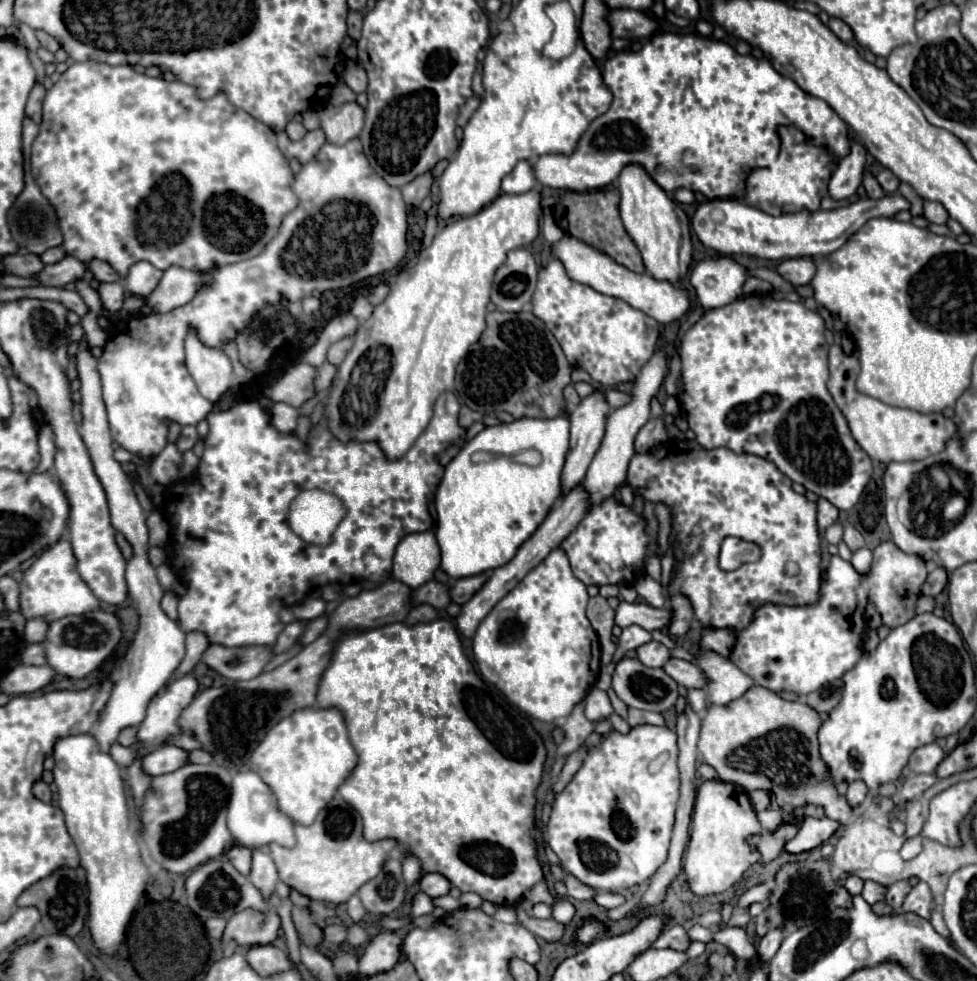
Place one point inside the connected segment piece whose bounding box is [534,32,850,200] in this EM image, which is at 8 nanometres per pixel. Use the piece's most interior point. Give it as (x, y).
(695, 114)

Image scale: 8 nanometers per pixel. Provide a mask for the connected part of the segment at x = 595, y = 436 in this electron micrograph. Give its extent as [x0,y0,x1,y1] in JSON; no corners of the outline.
[562,388,610,492]

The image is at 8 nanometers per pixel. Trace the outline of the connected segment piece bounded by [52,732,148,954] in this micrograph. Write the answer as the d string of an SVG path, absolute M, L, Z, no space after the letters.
M76 734L58 738L52 750L54 758L54 784L58 786L58 806L66 816L66 828L76 842L80 864L86 870L88 880L88 926L92 940L98 950L106 954L114 954L124 940L126 924L144 892L148 880L148 868L142 860L142 848L130 828L130 812L128 812L128 798L124 780L120 776L118 764L112 760L108 752L102 752L94 734Z

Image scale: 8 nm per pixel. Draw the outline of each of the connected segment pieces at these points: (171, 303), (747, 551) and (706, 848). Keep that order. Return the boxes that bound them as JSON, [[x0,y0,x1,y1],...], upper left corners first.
[[146,266,204,314],[720,538,760,570],[682,780,762,896]]

